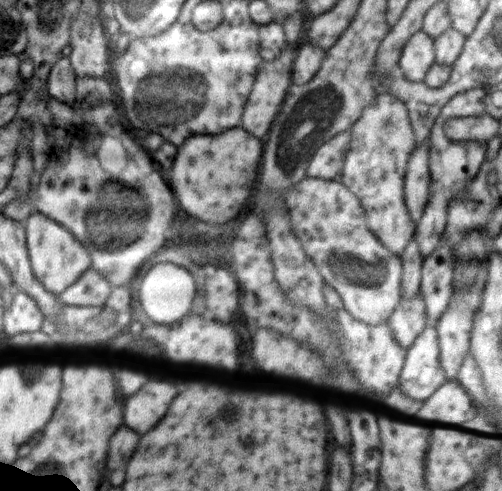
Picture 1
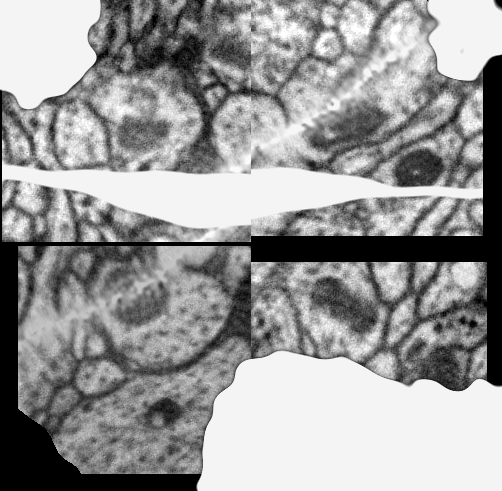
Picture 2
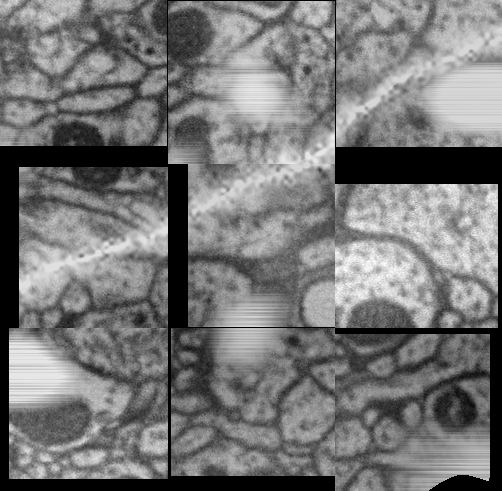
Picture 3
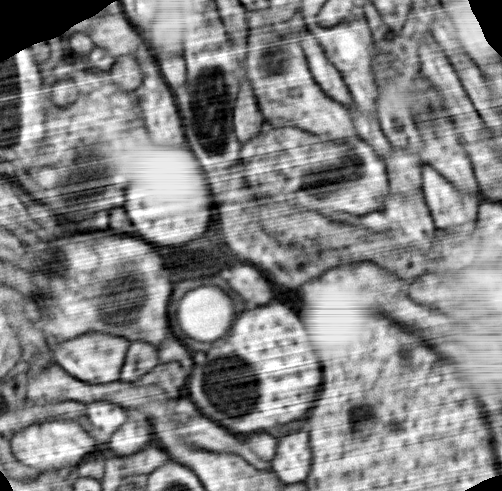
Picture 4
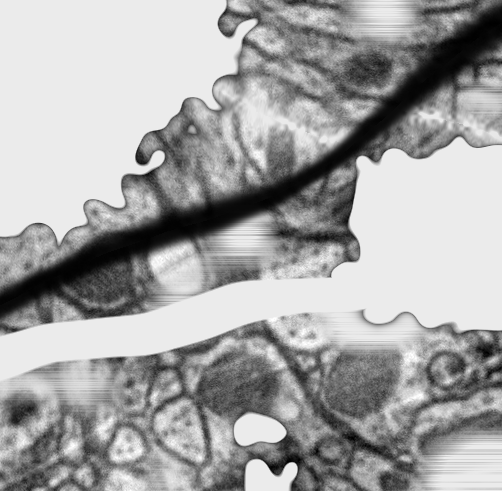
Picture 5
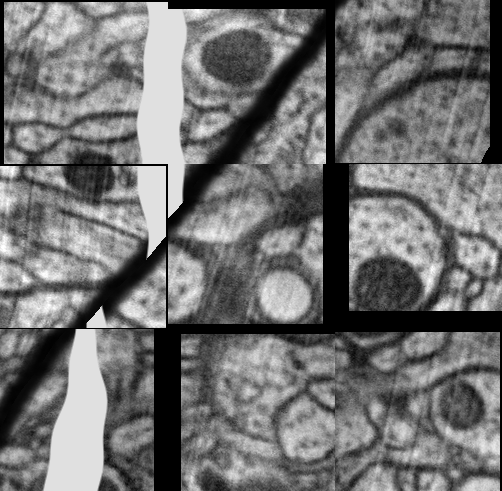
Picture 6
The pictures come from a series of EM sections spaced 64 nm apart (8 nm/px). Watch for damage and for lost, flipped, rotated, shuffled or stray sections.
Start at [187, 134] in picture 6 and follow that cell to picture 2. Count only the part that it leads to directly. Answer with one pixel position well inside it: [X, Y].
[401, 318]

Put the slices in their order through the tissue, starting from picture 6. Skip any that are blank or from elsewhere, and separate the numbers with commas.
6, 3, 2, 4, 1, 5

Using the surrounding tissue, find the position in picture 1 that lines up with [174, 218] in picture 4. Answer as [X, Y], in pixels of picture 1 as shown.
[208, 193]

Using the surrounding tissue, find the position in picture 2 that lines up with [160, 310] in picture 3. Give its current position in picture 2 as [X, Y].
[259, 92]

